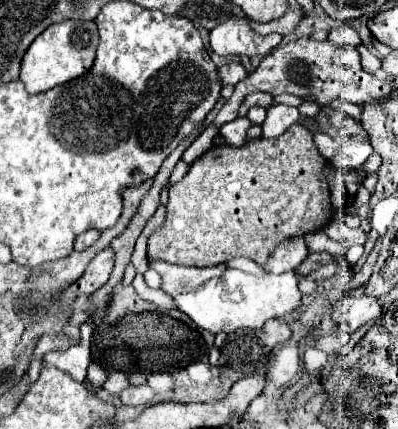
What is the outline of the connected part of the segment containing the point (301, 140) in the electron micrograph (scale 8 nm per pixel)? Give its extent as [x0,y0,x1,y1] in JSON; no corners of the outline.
[148,124,346,266]

